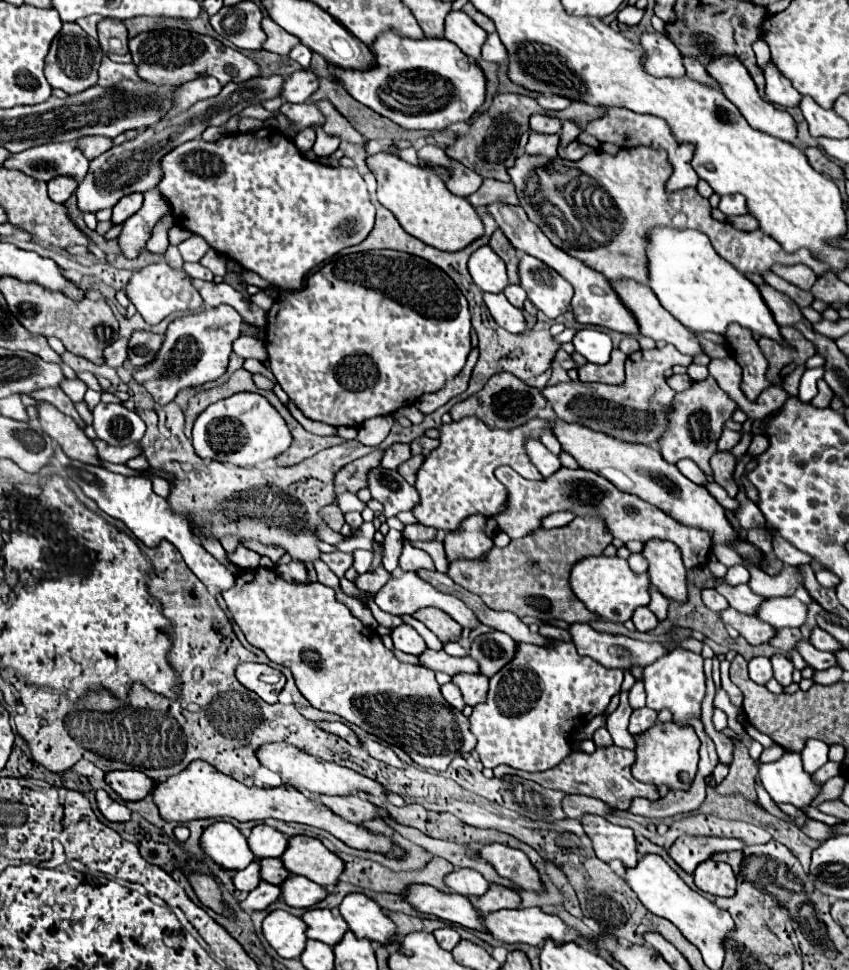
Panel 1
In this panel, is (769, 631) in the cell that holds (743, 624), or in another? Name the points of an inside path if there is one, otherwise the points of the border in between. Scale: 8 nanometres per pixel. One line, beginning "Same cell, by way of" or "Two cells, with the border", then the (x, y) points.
Same cell, by way of (756, 627)

